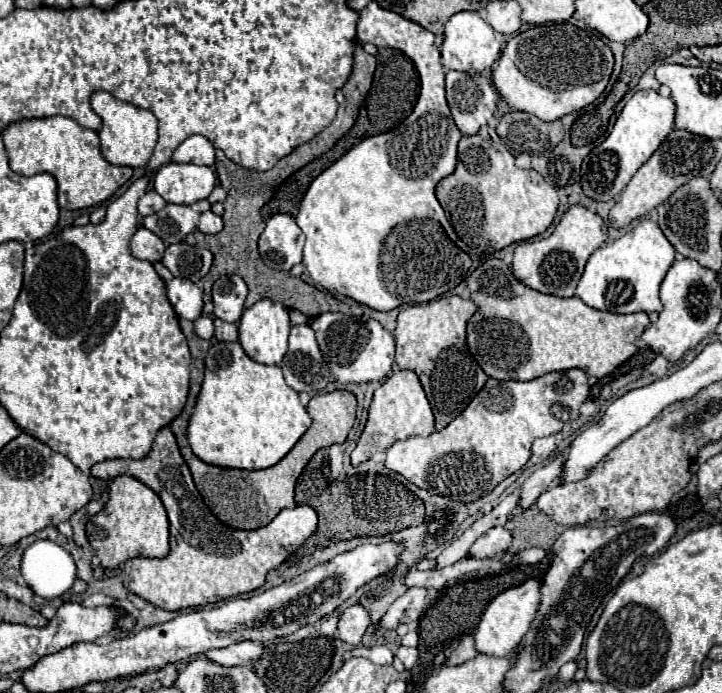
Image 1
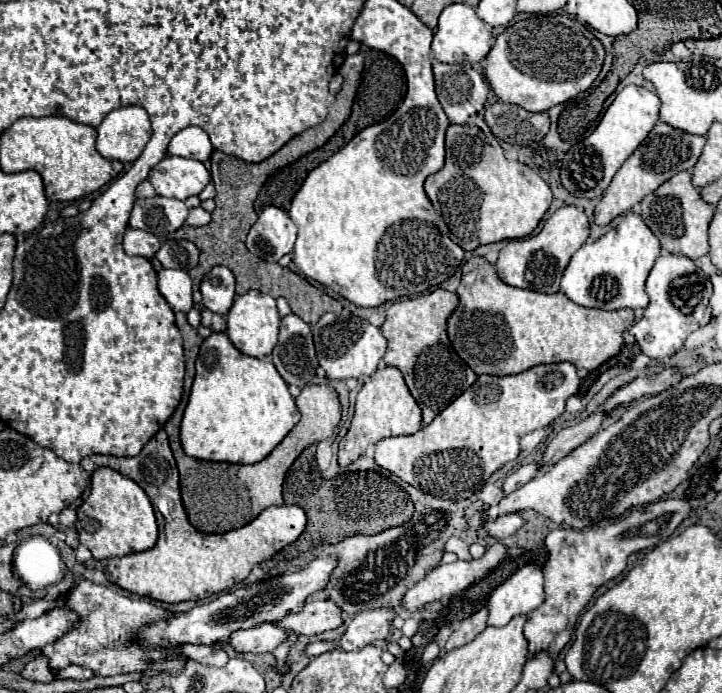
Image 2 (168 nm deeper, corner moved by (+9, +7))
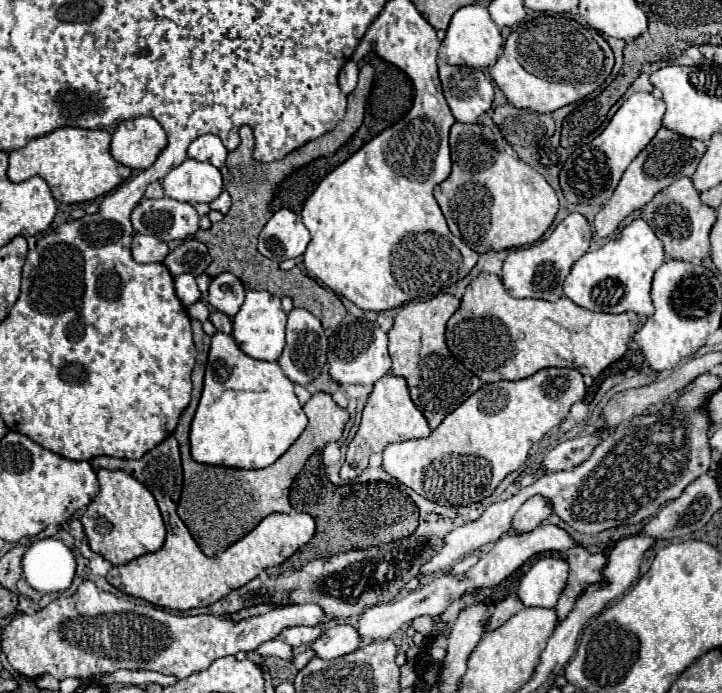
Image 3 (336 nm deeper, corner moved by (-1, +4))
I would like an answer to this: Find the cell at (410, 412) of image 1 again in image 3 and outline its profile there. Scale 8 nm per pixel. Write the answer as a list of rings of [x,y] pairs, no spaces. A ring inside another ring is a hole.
[[[384,375],[382,379],[378,379],[374,383],[374,391],[370,393],[370,397],[364,405],[358,433],[350,441],[348,451],[346,451],[346,463],[340,469],[340,479],[342,481],[356,479],[368,467],[368,457],[372,453],[384,451],[386,445],[396,443],[396,441],[408,441],[408,439],[424,439],[428,435],[430,435],[428,421],[412,403],[406,381],[396,375]]]

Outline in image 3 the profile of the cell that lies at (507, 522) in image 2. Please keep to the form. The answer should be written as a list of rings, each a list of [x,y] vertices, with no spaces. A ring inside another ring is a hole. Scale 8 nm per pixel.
[[[534,495],[530,497],[514,515],[512,519],[512,527],[514,531],[518,533],[526,533],[526,531],[532,531],[536,529],[538,525],[542,525],[550,515],[552,515],[552,505],[546,497],[540,497],[540,495]]]

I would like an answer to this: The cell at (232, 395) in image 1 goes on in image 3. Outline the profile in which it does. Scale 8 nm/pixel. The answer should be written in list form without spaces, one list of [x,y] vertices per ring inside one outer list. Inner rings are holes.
[[[218,331],[212,337],[204,377],[204,391],[190,427],[190,447],[194,461],[238,469],[264,469],[290,449],[290,445],[300,437],[306,425],[308,419],[302,411],[298,397],[294,395],[294,383],[284,375],[280,365],[276,361],[270,363],[248,357],[238,349],[232,335]]]

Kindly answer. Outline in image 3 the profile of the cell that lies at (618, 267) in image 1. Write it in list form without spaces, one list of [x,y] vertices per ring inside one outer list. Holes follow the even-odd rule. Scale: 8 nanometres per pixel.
[[[634,219],[628,223],[616,239],[610,239],[596,251],[582,255],[564,281],[564,295],[576,305],[590,311],[604,313],[626,313],[634,311],[638,315],[650,317],[654,305],[650,299],[650,283],[654,271],[664,263],[662,241],[654,235],[644,219]]]

